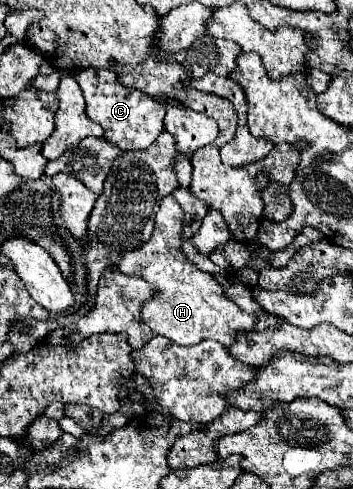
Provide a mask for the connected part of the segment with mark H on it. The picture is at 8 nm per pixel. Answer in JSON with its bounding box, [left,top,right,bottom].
[117,196,279,348]

